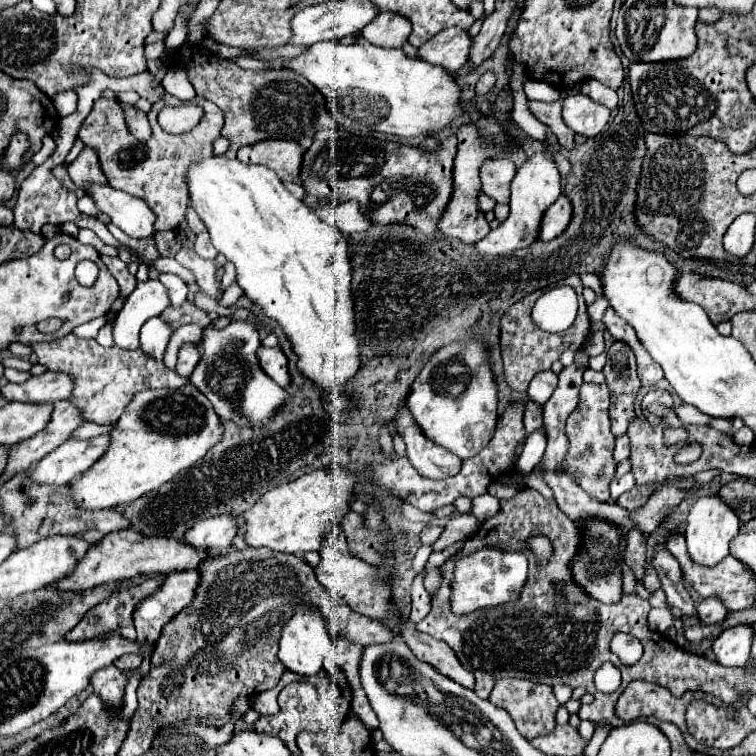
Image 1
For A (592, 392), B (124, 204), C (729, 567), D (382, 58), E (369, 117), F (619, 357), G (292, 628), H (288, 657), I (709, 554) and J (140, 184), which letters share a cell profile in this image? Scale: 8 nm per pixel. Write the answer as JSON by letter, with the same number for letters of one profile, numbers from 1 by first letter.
{"A":1,"B":2,"C":3,"D":4,"E":4,"F":5,"G":6,"H":6,"I":7,"J":8}

